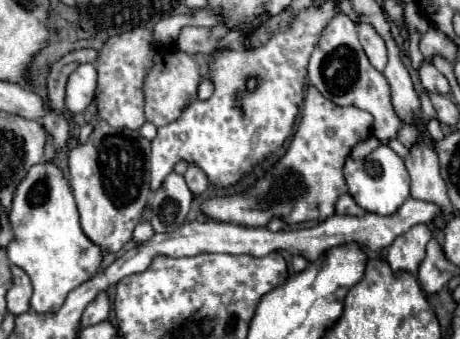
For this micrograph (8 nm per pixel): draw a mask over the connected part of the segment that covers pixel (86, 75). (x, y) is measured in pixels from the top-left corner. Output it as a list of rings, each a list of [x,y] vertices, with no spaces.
[[[85,63],[77,67],[69,79],[67,79],[67,91],[65,91],[65,109],[75,113],[83,113],[95,97],[97,87],[97,71],[91,63]]]

